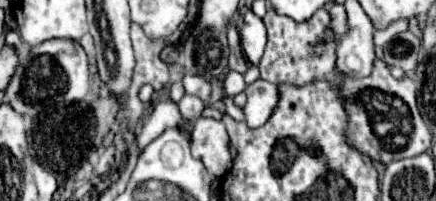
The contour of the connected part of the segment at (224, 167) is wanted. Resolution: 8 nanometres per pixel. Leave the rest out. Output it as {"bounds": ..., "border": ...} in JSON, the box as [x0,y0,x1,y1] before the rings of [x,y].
{"bounds":[192,117,232,177],"border":[[[200,117],[192,131],[192,157],[200,159],[208,173],[222,177],[230,171],[232,159],[228,151],[228,133],[222,121]]]}

